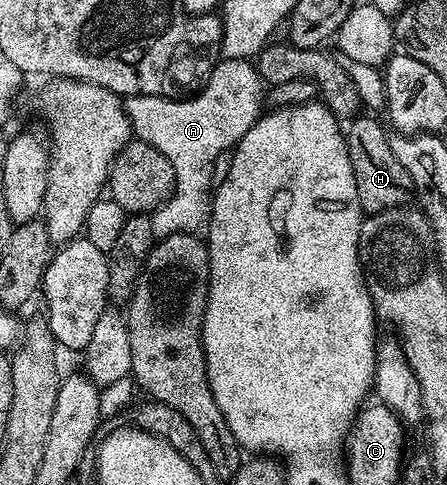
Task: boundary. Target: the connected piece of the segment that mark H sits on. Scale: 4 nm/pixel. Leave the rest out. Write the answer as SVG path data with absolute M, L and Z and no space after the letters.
M359 114L346 125L347 149L349 162L353 166L353 174L357 178L357 194L359 205L364 213L380 212L390 208L402 208L413 200L413 185L405 166L397 162L397 154L393 154L391 136L388 129L374 120L374 115Z

